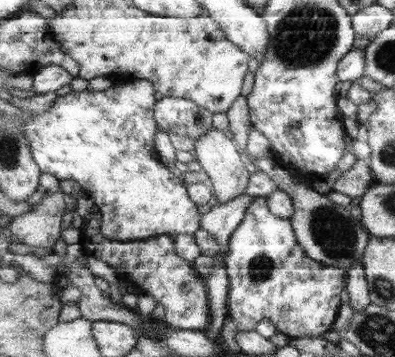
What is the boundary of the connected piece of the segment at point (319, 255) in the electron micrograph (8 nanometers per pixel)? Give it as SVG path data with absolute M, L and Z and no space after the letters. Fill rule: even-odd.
M267 153L257 159L259 171L268 173L280 185L280 189L289 192L295 203L296 211L292 224L296 231L297 241L304 247L305 253L319 261L333 267L339 267L346 272L354 263L364 257L366 247L372 238L370 233L351 215L349 206L333 203L327 194L315 191L312 186L307 186L292 178L289 168L285 168L276 158Z

